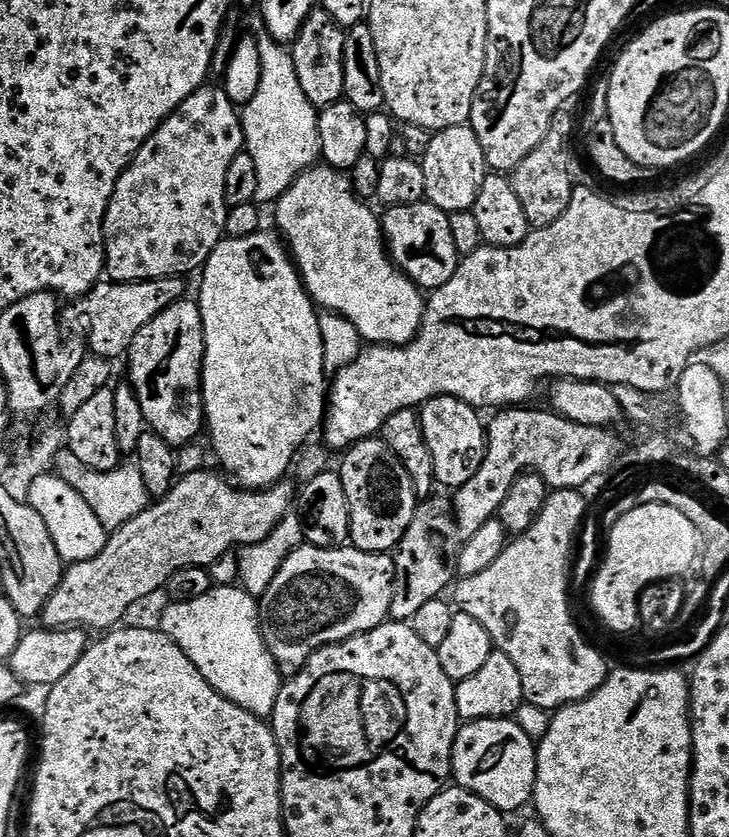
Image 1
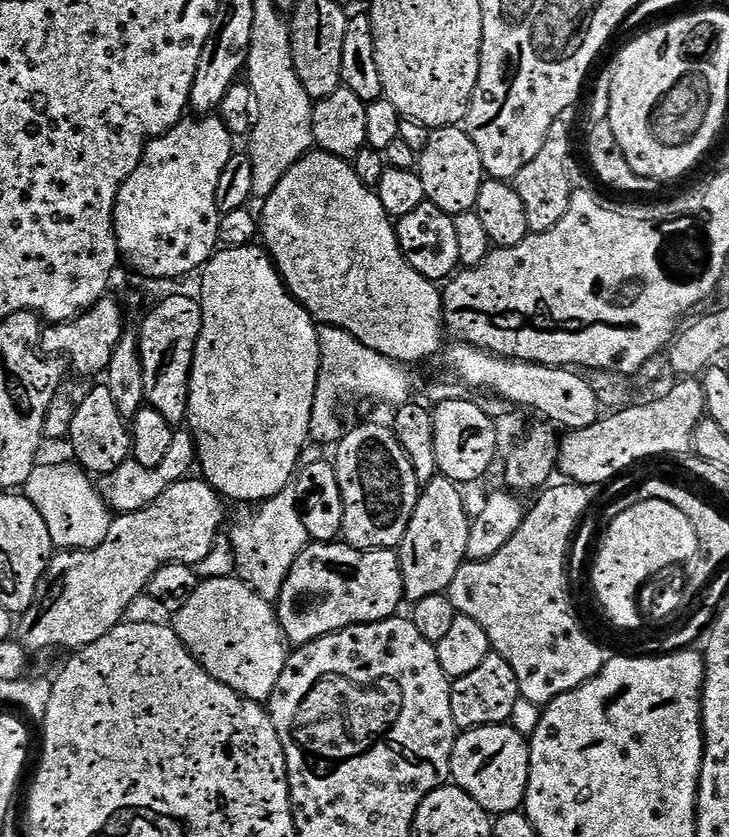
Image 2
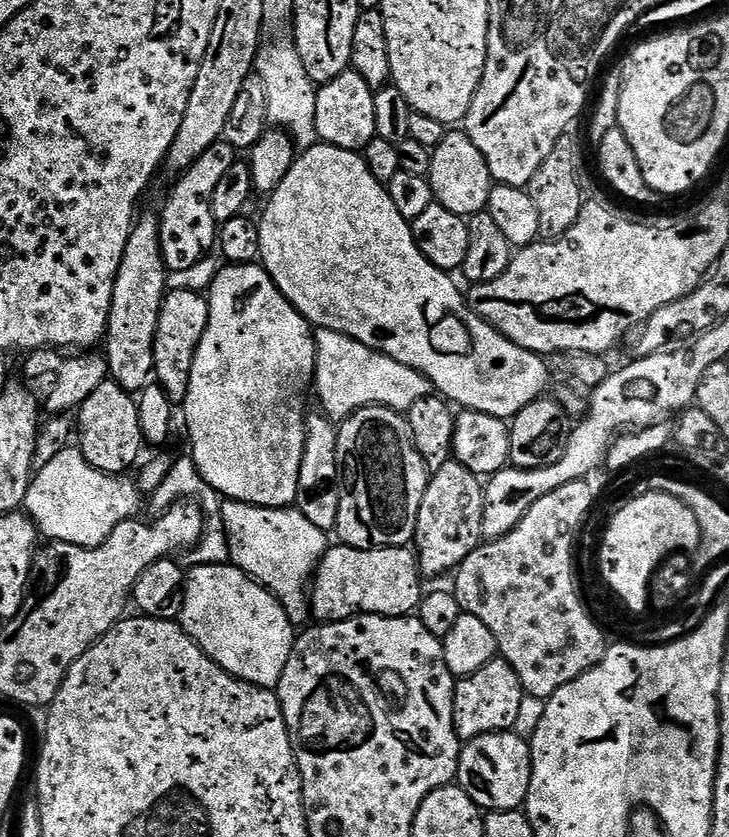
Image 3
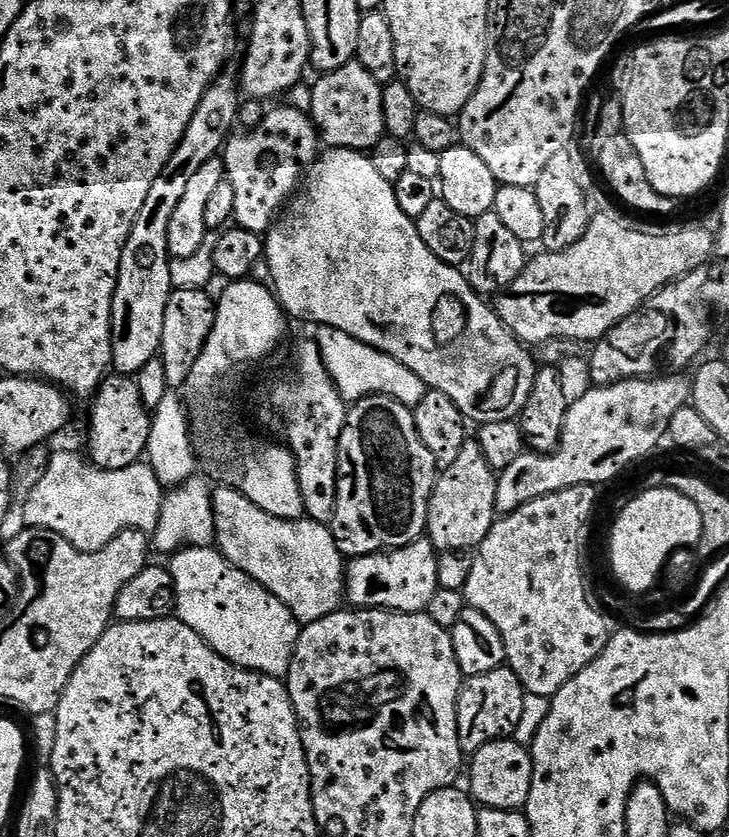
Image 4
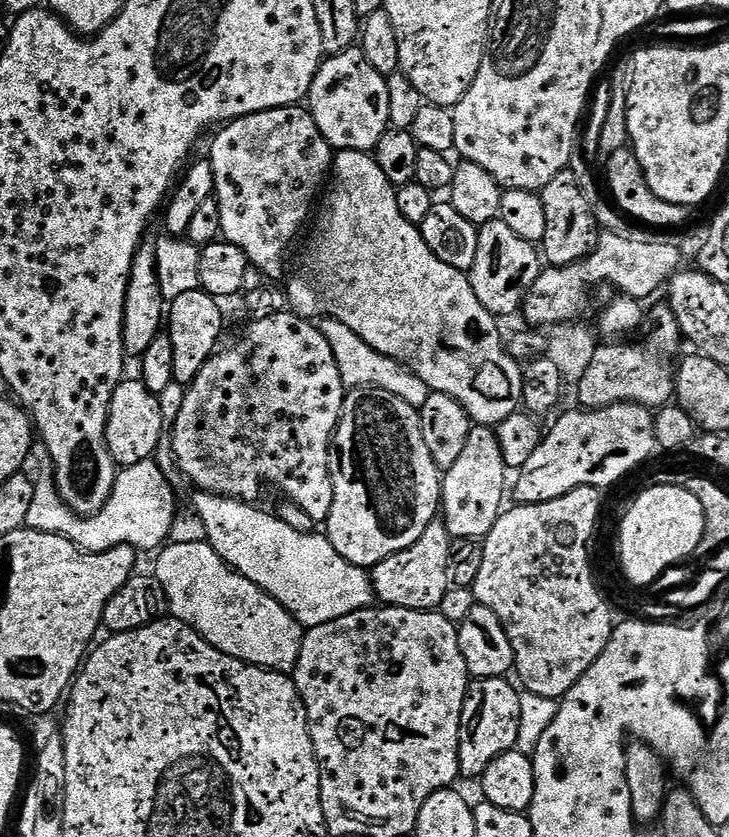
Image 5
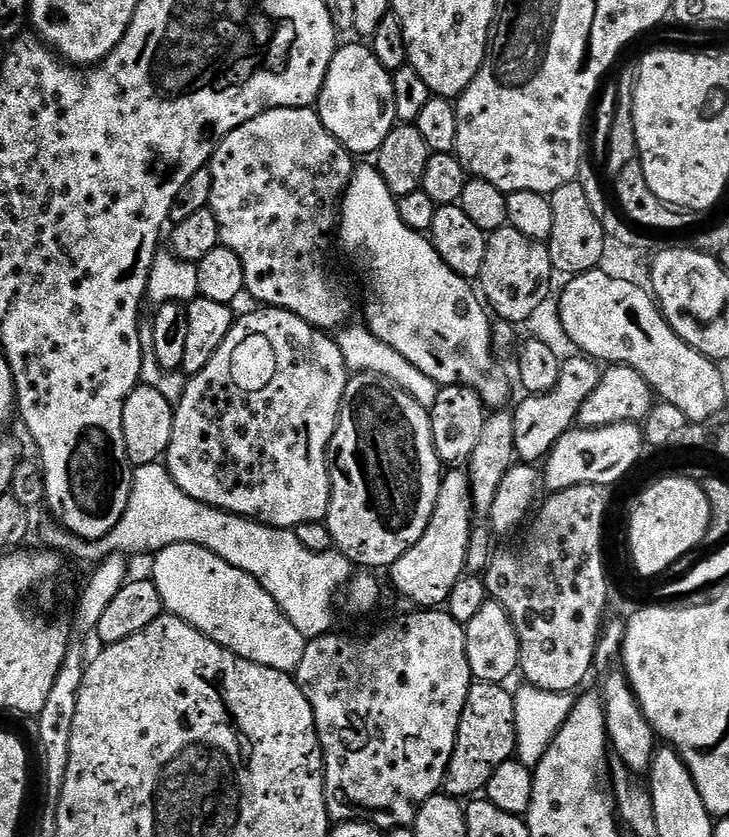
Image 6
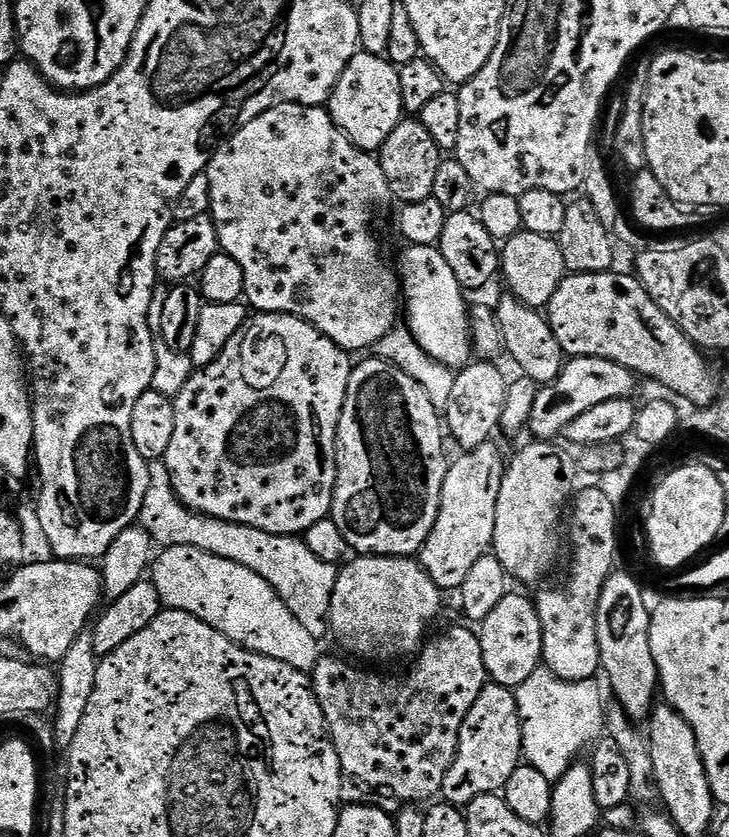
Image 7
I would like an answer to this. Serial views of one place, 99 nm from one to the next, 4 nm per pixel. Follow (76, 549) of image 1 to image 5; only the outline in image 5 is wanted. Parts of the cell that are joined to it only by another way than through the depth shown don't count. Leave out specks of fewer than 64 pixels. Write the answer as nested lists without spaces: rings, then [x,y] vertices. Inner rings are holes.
[[[155,459],[143,460],[123,469],[117,475],[116,485],[100,512],[93,516],[79,516],[60,497],[51,471],[45,470],[35,477],[34,498],[25,525],[34,530],[64,536],[86,552],[105,552],[114,546],[128,544],[134,549],[159,549],[169,539],[171,527],[178,511],[173,481],[165,476]]]

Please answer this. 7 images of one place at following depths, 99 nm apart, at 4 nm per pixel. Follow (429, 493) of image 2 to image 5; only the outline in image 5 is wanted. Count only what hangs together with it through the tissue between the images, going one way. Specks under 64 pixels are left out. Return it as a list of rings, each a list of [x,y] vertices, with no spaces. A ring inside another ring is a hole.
[[[474,426],[470,430],[470,438],[466,438],[466,446],[454,466],[450,466],[440,482],[440,512],[442,523],[453,541],[483,541],[485,536],[494,530],[494,522],[498,522],[501,512],[505,511],[506,484],[504,479],[510,476],[510,470],[504,465],[500,443],[496,437],[496,429],[492,426]]]

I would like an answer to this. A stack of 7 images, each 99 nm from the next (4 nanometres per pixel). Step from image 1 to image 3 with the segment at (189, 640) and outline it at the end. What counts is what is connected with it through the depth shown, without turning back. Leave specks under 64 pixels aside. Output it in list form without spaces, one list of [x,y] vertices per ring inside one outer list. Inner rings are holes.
[[[231,562],[218,565],[198,565],[193,567],[191,571],[187,573],[184,586],[184,605],[180,611],[178,623],[188,637],[190,637],[218,667],[222,670],[226,670],[234,679],[245,680],[251,684],[256,684],[259,688],[275,689],[276,685],[279,684],[280,679],[282,678],[282,670],[286,670],[286,662],[290,662],[292,646],[295,644],[298,635],[297,629],[290,622],[290,618],[286,614],[286,610],[282,610],[279,600],[277,600],[276,597],[271,596],[262,584],[259,584],[256,580],[252,580],[244,571],[242,571],[242,569],[237,568],[236,565]]]

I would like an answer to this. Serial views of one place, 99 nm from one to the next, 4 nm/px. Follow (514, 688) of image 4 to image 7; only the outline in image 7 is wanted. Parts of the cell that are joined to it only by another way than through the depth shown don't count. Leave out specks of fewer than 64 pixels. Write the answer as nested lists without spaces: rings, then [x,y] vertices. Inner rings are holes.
[[[485,683],[460,727],[456,757],[440,787],[443,799],[449,804],[467,806],[474,798],[499,793],[521,760],[522,734],[515,691]]]

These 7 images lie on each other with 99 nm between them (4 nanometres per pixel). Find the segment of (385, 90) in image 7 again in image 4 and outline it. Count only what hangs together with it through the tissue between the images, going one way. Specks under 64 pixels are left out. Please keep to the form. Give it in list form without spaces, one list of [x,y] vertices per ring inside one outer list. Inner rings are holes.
[[[355,62],[333,72],[325,72],[317,84],[311,85],[312,107],[310,115],[316,131],[328,148],[349,148],[367,153],[384,137],[384,89],[363,66]]]

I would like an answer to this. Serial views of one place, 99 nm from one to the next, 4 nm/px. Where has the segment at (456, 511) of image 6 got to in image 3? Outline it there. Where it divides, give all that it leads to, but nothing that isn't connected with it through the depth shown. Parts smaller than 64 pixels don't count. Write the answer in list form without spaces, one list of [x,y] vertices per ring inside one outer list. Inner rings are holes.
[[[337,543],[329,547],[316,567],[310,585],[310,612],[317,621],[345,620],[351,616],[411,616],[419,609],[422,595],[420,564],[411,547],[402,548],[347,548]]]

